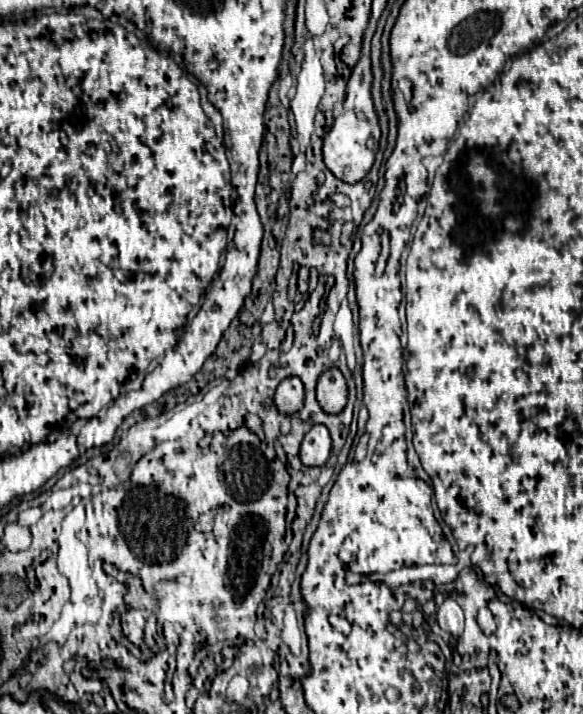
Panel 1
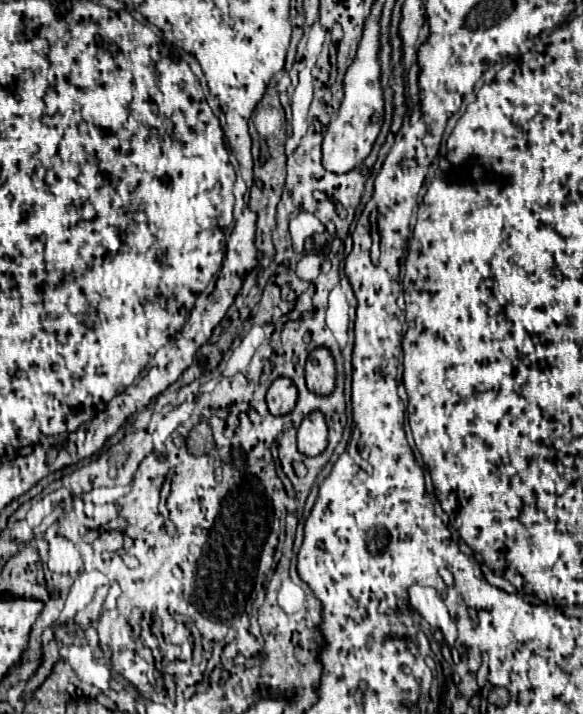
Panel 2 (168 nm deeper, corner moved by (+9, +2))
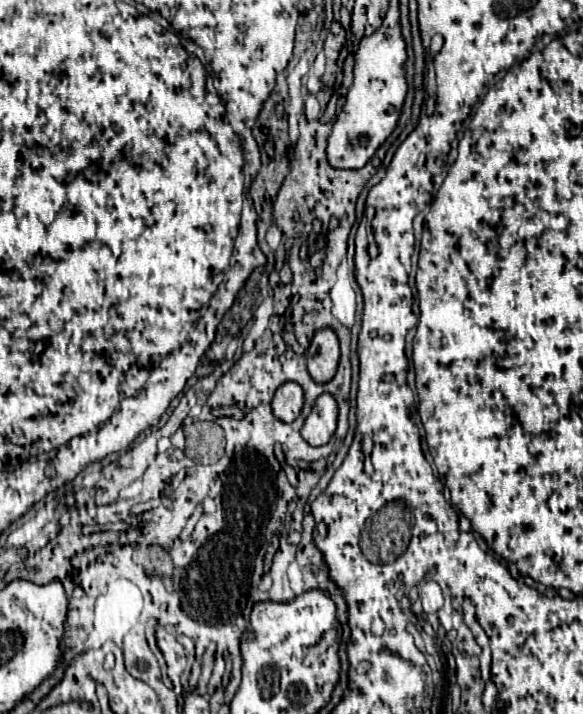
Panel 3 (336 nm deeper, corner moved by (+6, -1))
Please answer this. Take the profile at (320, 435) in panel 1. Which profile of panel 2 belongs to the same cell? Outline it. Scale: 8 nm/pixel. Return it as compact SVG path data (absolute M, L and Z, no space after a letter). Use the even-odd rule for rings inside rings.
M322 412L308 414L298 428L298 450L304 456L318 456L326 448L328 428Z

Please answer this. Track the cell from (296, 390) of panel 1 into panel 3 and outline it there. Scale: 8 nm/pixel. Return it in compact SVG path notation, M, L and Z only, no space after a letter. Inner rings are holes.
M283 383L277 389L271 407L277 419L281 419L283 423L293 423L303 407L303 389L297 383Z

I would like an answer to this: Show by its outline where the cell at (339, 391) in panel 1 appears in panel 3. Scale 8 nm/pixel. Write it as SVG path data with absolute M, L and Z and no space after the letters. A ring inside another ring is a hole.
M325 327L323 331L317 331L311 339L311 345L307 349L307 367L309 375L317 383L327 383L339 363L339 339L331 327Z

